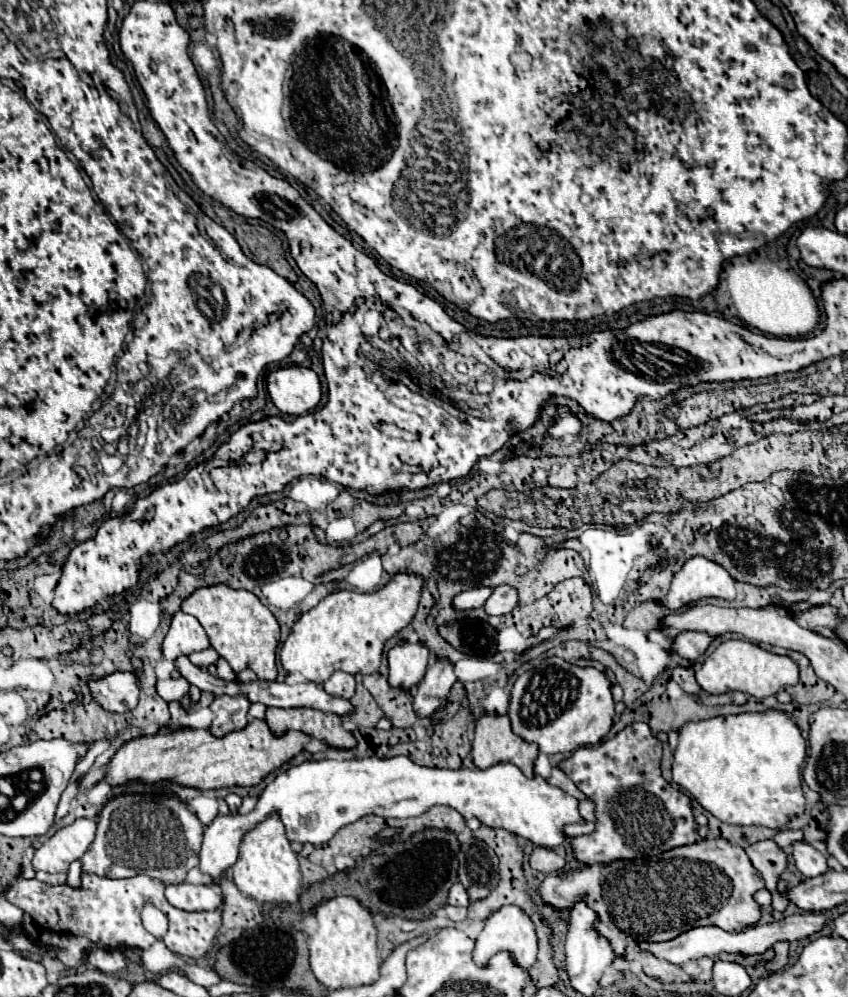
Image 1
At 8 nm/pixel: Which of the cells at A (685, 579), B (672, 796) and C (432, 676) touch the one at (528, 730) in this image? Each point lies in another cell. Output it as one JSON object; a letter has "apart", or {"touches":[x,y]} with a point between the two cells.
{"A":"apart","B":{"touches":[588,746]},"C":"apart"}

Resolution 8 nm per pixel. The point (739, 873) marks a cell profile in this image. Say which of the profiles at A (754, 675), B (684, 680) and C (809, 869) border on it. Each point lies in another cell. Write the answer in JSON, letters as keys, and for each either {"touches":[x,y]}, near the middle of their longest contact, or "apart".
{"A":"apart","B":"apart","C":"apart"}

